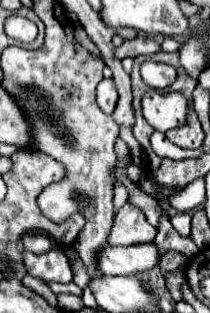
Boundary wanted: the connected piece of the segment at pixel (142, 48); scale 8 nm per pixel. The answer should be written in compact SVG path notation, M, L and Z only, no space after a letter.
M145 36L145 38L133 38L133 40L125 40L121 46L115 48L115 57L119 60L123 60L125 56L131 56L131 58L135 58L135 56L139 56L139 54L153 54L153 52L159 52L161 50L161 46L153 40L153 38L149 38L149 36Z

